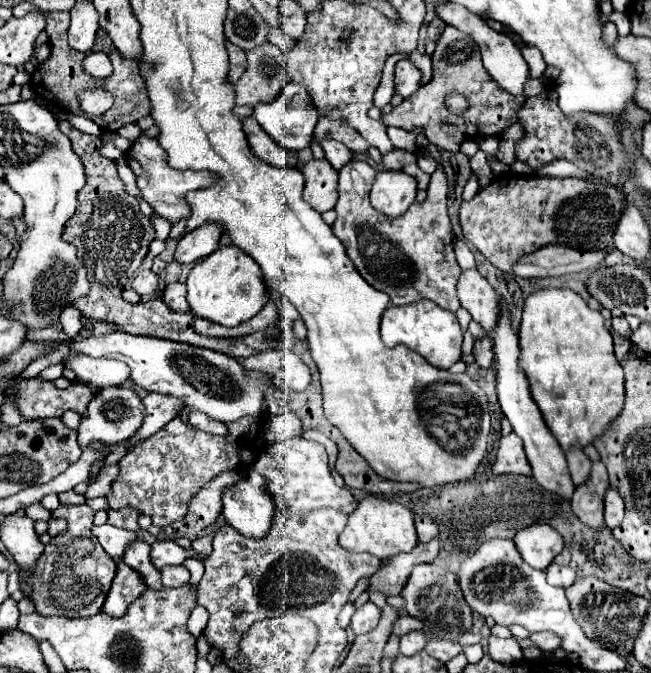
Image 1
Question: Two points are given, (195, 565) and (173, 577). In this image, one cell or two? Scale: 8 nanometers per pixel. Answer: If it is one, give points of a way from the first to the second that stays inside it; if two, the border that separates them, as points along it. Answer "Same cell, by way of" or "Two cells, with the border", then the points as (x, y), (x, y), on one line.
Two cells, with the border (182, 566), (185, 566), (190, 572), (190, 580), (188, 584)

